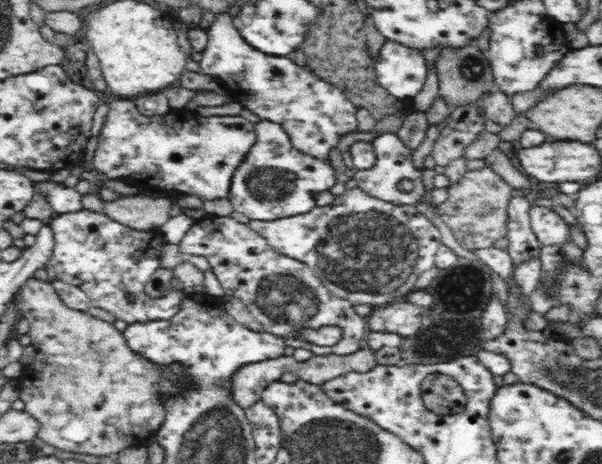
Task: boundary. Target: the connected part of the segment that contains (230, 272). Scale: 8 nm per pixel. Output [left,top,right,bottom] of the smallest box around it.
[177,214,368,356]

